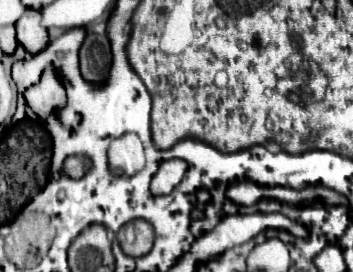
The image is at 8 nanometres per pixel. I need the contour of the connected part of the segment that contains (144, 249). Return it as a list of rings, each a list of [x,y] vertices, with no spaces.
[[[132,220],[118,230],[118,242],[128,256],[144,256],[152,250],[154,228],[146,220]]]

